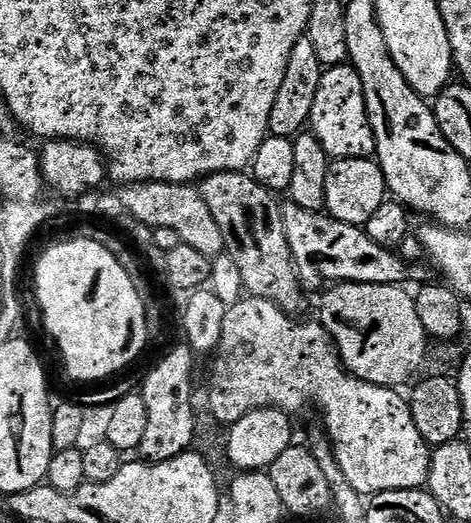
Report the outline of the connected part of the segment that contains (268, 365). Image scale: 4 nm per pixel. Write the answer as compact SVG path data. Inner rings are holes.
M248 295L228 306L223 319L221 342L215 350L213 374L209 377L208 412L219 419L222 427L231 427L243 415L256 409L282 409L284 413L296 415L309 405L309 397L317 400L325 416L327 436L333 444L334 455L339 467L346 475L351 487L362 495L376 495L400 489L420 489L429 479L431 446L419 435L415 419L411 415L408 400L400 397L396 388L367 383L353 376L341 364L337 346L329 338L329 332L320 320L297 321L296 316L287 314L278 305L267 299Z

